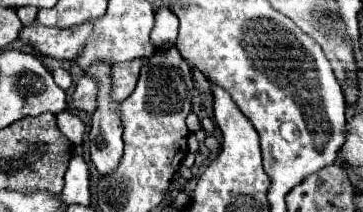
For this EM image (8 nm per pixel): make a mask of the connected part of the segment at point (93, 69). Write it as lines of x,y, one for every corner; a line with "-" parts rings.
93,63
91,67
85,69
85,75
93,77
99,85
99,93
97,93
97,109
93,113
93,123
91,123
91,131
89,131
89,151
91,151
91,161
95,163
97,171
101,175
109,175
111,171
117,169
119,159
123,155
123,127
121,127
121,115
119,115
119,101
115,101
111,97
111,89
113,89
113,81
111,81
111,63

